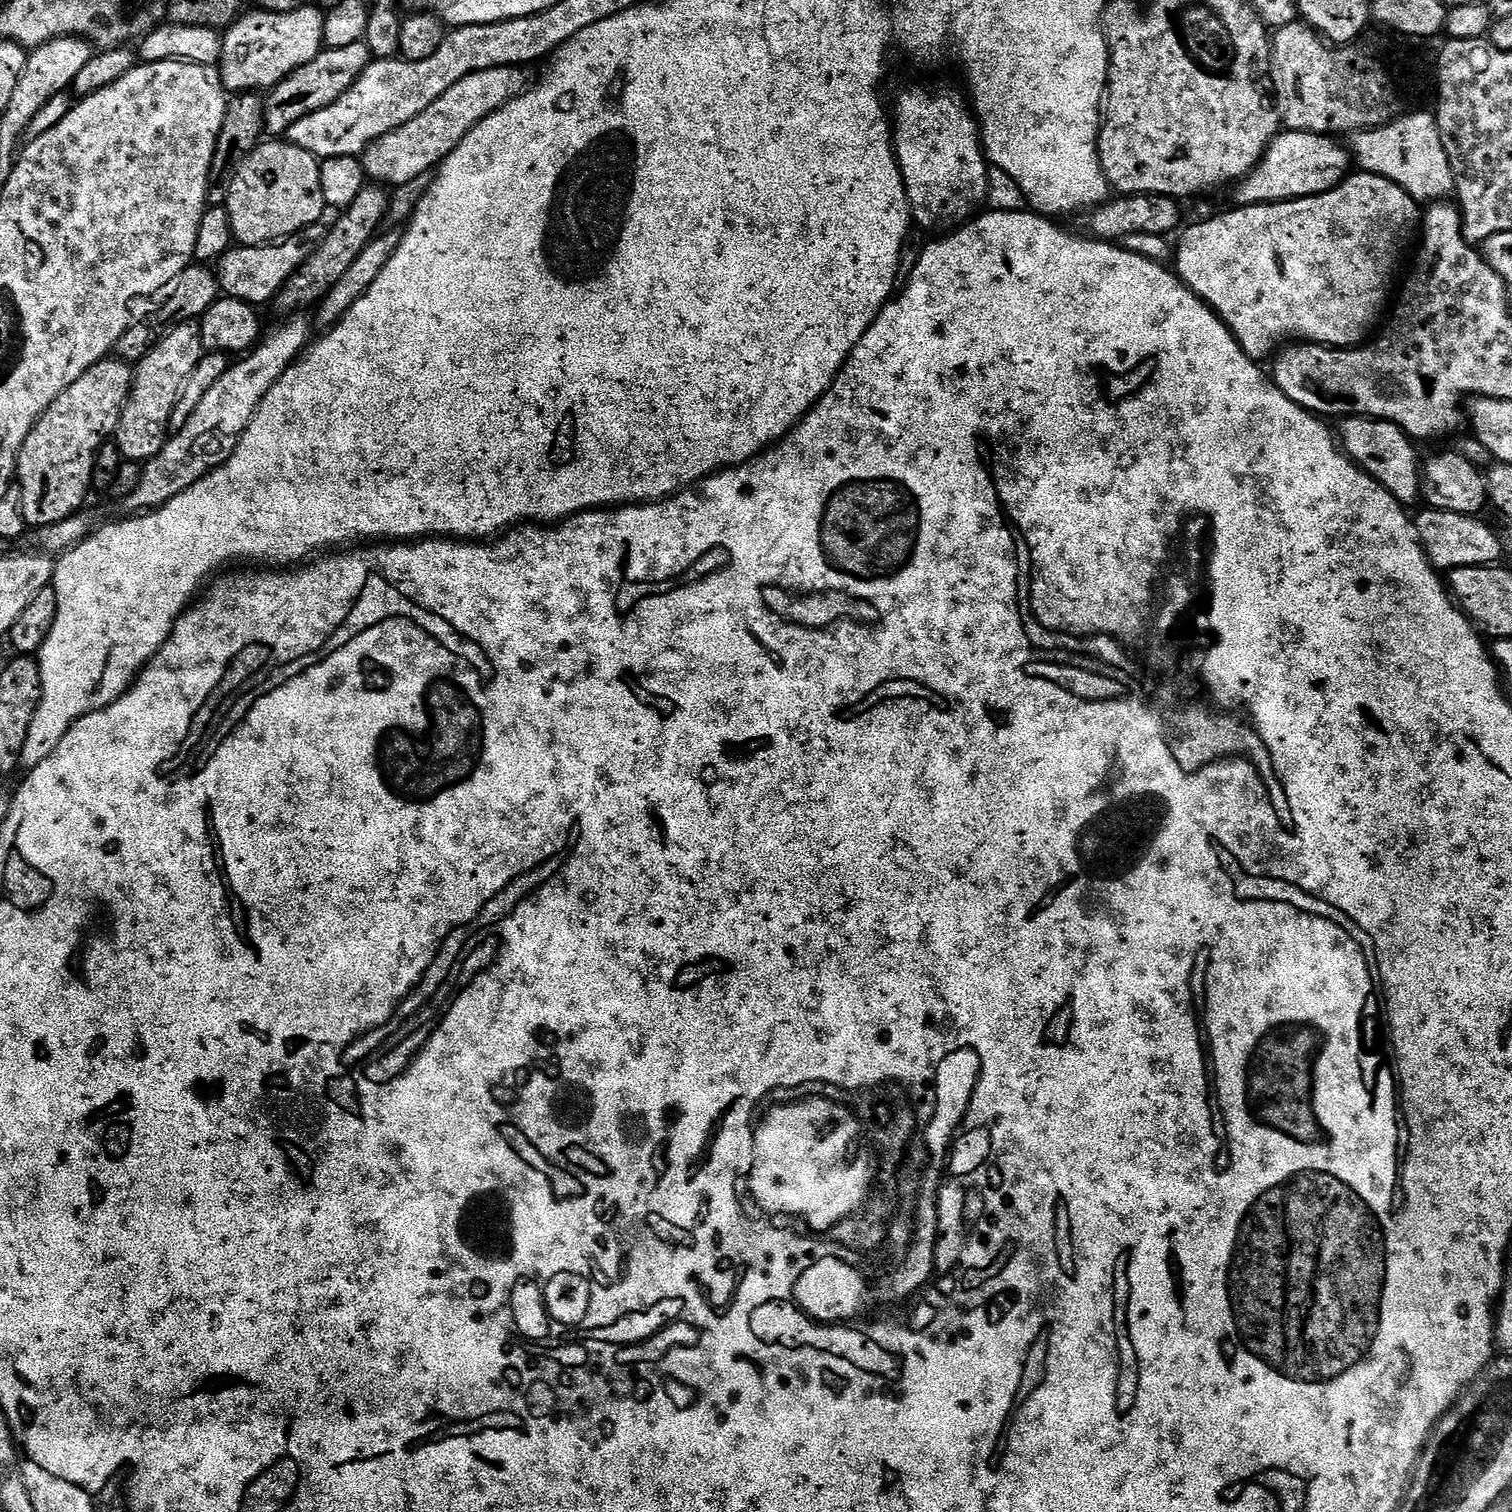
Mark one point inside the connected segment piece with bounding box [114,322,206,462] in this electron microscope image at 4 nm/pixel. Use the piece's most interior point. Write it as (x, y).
(160, 376)

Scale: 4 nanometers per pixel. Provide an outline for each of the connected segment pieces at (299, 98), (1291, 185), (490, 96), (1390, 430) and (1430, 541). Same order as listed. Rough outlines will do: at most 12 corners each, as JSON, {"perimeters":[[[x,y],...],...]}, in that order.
{"perimeters":[[[325,47],[267,93],[264,127],[287,133],[342,98],[374,59]],[[1281,131],[1235,203],[1337,188],[1354,164],[1339,139]],[[523,67],[478,70],[362,153],[381,185],[431,173],[524,95]],[[1349,416],[1344,451],[1399,504],[1422,500],[1413,437],[1388,420]],[[1415,513],[1438,570],[1495,565],[1500,536],[1480,516]]]}

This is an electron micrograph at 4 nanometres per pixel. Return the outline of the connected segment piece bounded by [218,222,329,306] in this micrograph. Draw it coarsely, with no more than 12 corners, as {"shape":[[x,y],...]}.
{"shape":[[329,225],[233,246],[218,261],[223,295],[263,306],[316,253]]}

